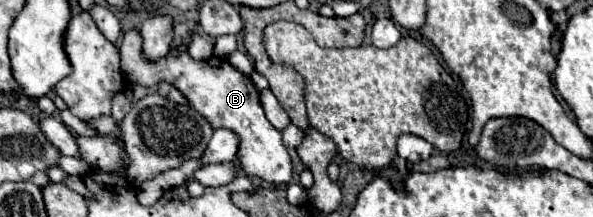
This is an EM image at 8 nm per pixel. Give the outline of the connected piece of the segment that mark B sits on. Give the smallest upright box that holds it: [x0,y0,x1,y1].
[119,29,291,185]

